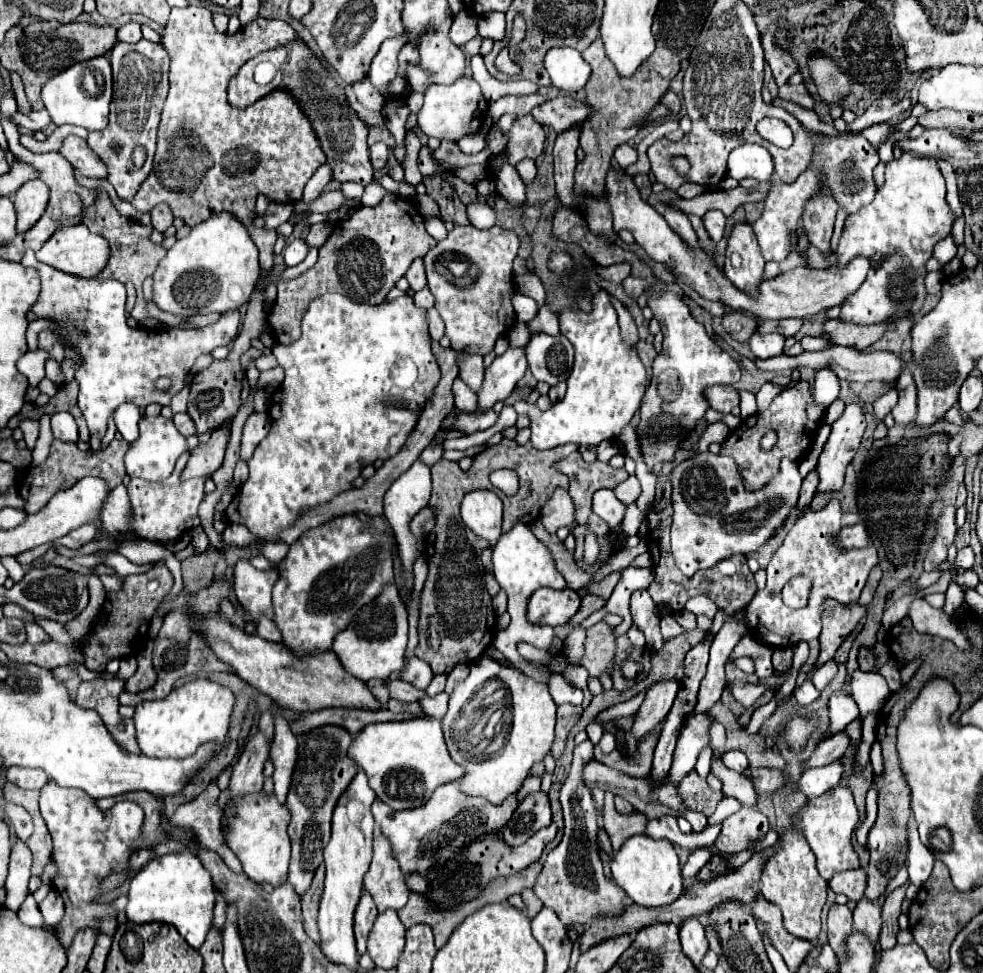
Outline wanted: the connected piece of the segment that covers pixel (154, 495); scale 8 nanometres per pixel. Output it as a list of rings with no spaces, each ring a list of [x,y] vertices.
[[[185,453],[177,461],[177,467],[167,481],[151,483],[151,481],[145,481],[145,479],[139,479],[139,477],[131,479],[131,483],[127,487],[131,507],[133,507],[133,513],[135,513],[131,527],[141,539],[155,541],[155,543],[167,543],[167,541],[173,541],[173,539],[185,535],[187,531],[199,527],[197,507],[199,507],[201,499],[205,497],[205,489],[203,489],[205,477],[181,481],[181,471],[183,471],[183,465],[187,463],[187,459],[189,459],[189,453]]]

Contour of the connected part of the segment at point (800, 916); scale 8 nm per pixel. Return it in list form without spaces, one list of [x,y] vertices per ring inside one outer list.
[[[795,831],[781,833],[777,853],[763,863],[761,893],[767,901],[775,903],[783,911],[783,925],[791,935],[807,941],[817,941],[821,929],[821,909],[827,899],[827,889],[829,885],[815,867],[815,853],[807,845],[807,839]]]

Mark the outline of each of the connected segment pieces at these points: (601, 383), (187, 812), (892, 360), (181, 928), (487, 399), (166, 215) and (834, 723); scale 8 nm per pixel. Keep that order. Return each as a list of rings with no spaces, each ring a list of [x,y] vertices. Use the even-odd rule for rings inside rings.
[[[599,289],[593,297],[593,311],[583,313],[579,309],[567,309],[559,315],[561,333],[575,347],[575,365],[567,379],[567,393],[549,411],[541,411],[535,403],[518,401],[513,408],[518,414],[529,417],[531,443],[535,449],[553,449],[565,443],[579,443],[597,447],[603,439],[613,439],[631,421],[639,409],[641,397],[647,389],[647,373],[639,361],[635,347],[623,343],[615,307],[611,305],[609,291]]]
[[[211,783],[197,799],[181,805],[175,815],[171,817],[173,825],[189,825],[193,827],[197,841],[207,847],[213,849],[221,855],[221,859],[225,859],[225,863],[233,869],[233,871],[241,871],[241,863],[239,859],[227,849],[227,845],[223,845],[223,837],[219,837],[221,831],[221,817],[219,817],[219,805],[217,805],[217,797],[219,797],[219,787],[217,783]]]
[[[827,347],[823,351],[815,351],[815,353],[799,353],[795,357],[789,357],[789,355],[775,355],[775,357],[769,357],[769,359],[755,359],[753,361],[757,365],[757,369],[761,371],[787,371],[787,369],[801,369],[801,367],[811,367],[811,369],[819,369],[819,365],[831,365],[831,369],[835,369],[835,375],[839,379],[845,379],[845,381],[855,381],[855,383],[867,383],[867,381],[895,381],[899,375],[901,375],[901,359],[893,353],[887,353],[887,351],[875,351],[875,353],[869,353],[869,351],[855,351],[851,347]]]
[[[189,851],[167,853],[151,859],[133,877],[129,887],[127,919],[133,923],[149,923],[149,921],[171,923],[177,927],[177,931],[185,937],[185,941],[193,949],[199,949],[211,929],[213,907],[215,907],[213,877],[203,867],[199,857]]]
[[[507,349],[497,357],[491,367],[485,369],[485,379],[477,393],[477,411],[491,409],[497,401],[505,401],[513,393],[517,381],[525,375],[525,369],[527,359],[523,349]]]
[[[157,205],[151,211],[151,225],[153,225],[153,229],[163,233],[167,227],[171,227],[171,223],[173,223],[173,215],[171,215],[171,209],[167,205]]]
[[[837,691],[829,697],[829,729],[825,731],[823,739],[829,737],[829,733],[837,733],[845,729],[855,717],[859,715],[859,709],[855,707],[855,701],[845,691]]]

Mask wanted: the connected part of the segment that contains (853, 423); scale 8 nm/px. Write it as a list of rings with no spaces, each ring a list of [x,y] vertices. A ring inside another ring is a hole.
[[[847,405],[843,415],[831,425],[831,437],[817,463],[817,493],[835,493],[843,487],[845,469],[859,449],[865,431],[865,415],[859,405]]]

